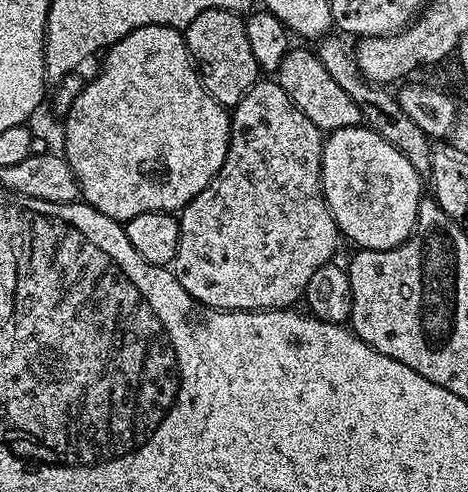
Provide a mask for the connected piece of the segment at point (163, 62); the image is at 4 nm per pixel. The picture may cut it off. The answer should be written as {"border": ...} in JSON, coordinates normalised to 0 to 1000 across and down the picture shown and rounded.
{"border":[[[335,49],[303,53],[241,89],[220,108],[218,120],[222,120],[222,140],[156,199],[154,213],[145,220],[145,238],[137,244],[132,315],[145,323],[154,358],[162,364],[162,376],[171,380],[177,413],[259,451],[271,451],[278,443],[295,443],[295,435],[314,431],[382,433],[385,425],[395,423],[412,402],[432,394],[432,386],[440,386],[440,378],[462,360],[466,346],[474,346],[474,329],[487,311],[489,222],[468,211],[432,175],[427,152],[410,128],[410,114],[402,108],[387,59]]]}

